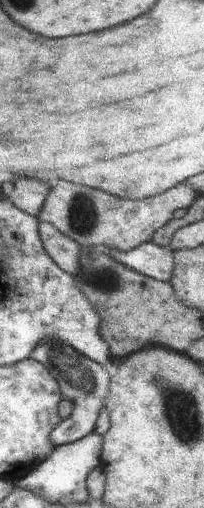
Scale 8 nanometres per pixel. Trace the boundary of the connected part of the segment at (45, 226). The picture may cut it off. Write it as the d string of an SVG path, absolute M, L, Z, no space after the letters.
M38 220L38 231L49 256L72 277L83 272L79 262L80 245L62 235L52 224Z

